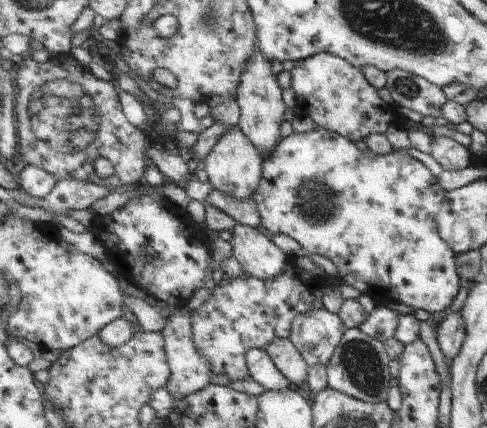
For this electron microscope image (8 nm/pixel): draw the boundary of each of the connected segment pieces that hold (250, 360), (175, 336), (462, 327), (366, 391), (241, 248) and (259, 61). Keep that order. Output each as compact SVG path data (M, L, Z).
M251 348L247 352L247 364L251 368L251 376L255 382L259 382L265 390L273 392L287 392L291 380L275 366L273 358L267 350Z
M189 314L187 316L173 316L169 320L169 326L163 330L163 336L167 340L167 354L169 354L171 372L173 372L167 390L175 396L175 400L183 400L183 398L207 388L211 384L211 376L215 374L215 368L211 364L211 358L203 356L199 352L199 348L195 346L195 332L193 332L193 322L191 322Z
M461 312L447 316L439 324L437 340L439 340L441 350L445 352L447 360L451 360L451 364L453 364L455 358L459 356L459 352L463 352L463 346L465 346L465 340L467 340L467 322L465 322Z
M361 328L349 330L345 334L343 342L339 344L333 360L327 366L329 388L335 388L343 394L349 394L349 396L369 402L369 404L385 402L389 388L395 384L395 380L391 378L391 372L389 372L389 362L391 362L391 356L385 348L385 342L381 342L373 336L367 336Z
M239 224L233 230L231 246L233 256L241 260L245 272L259 280L279 278L289 268L287 254L269 238L269 234L263 234L257 228Z
M257 48L255 56L251 58L251 64L247 68L247 72L243 74L243 84L239 86L239 98L237 102L241 104L241 122L239 128L249 136L249 140L255 144L255 148L259 148L259 152L263 154L263 158L267 160L269 156L273 156L281 142L285 140L283 136L283 124L285 124L285 100L281 94L283 86L279 82L277 76L273 76L271 70L271 62L267 60L267 56Z

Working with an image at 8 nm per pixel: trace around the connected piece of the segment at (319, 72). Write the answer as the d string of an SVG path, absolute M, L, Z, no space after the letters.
M319 54L299 62L293 70L293 90L301 114L355 144L367 140L369 134L385 134L399 120L399 108L381 100L379 88L371 86L365 72L335 54Z

